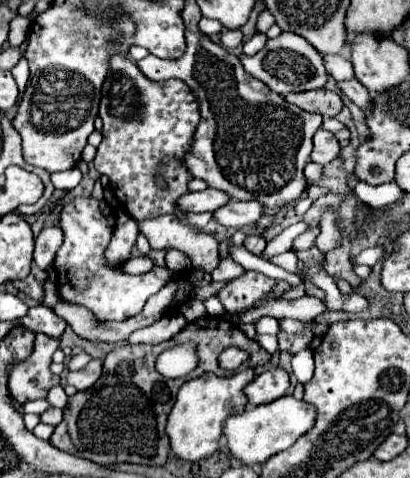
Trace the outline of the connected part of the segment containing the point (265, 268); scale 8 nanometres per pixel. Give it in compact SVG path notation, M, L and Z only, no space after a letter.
M232 246L230 258L242 265L247 271L254 270L275 280L288 281L292 287L298 285L298 283L302 283L302 279L298 275L292 275L292 273L286 272L284 269L262 259L260 256L251 254L243 246Z

